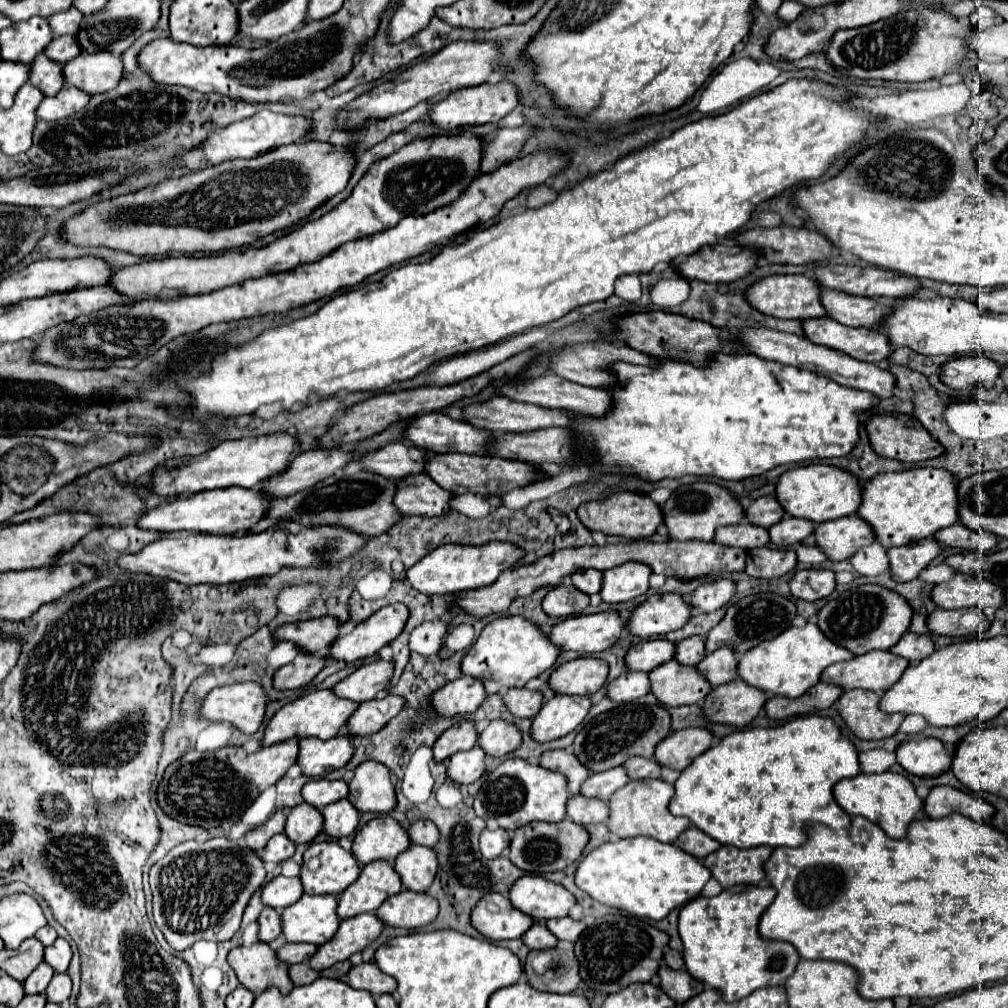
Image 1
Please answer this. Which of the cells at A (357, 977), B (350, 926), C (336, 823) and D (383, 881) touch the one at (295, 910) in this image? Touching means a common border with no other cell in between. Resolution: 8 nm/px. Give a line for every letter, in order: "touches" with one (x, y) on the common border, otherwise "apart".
A: apart
B: touches (334, 934)
C: apart
D: touches (336, 908)

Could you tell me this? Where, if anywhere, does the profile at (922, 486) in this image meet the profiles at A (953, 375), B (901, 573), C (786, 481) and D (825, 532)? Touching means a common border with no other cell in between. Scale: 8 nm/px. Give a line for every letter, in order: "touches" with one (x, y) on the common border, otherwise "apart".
A: apart
B: touches (910, 543)
C: touches (862, 498)
D: touches (868, 524)

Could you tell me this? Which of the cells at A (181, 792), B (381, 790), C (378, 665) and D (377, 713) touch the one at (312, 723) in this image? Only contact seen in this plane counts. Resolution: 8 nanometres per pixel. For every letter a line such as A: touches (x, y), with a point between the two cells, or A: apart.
A: touches (282, 741)
B: apart
C: touches (344, 697)
D: touches (351, 716)

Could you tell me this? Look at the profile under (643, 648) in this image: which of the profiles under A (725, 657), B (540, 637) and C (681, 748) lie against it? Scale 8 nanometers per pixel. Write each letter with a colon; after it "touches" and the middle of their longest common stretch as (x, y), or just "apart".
A: apart
B: apart
C: apart

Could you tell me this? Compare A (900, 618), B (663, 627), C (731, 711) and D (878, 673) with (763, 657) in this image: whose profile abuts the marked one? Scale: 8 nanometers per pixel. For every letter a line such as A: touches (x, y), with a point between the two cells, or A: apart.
A: touches (832, 640)
B: apart
C: touches (753, 686)
D: touches (834, 663)

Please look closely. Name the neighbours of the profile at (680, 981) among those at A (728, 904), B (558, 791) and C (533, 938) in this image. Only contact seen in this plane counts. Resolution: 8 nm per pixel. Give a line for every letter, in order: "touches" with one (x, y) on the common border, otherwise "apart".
A: touches (695, 977)
B: apart
C: apart

